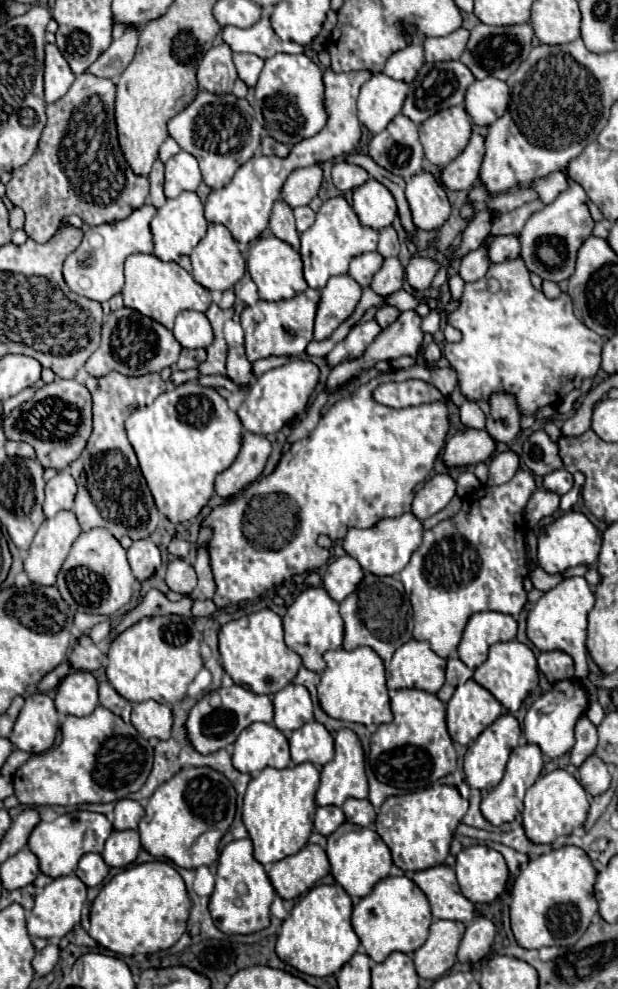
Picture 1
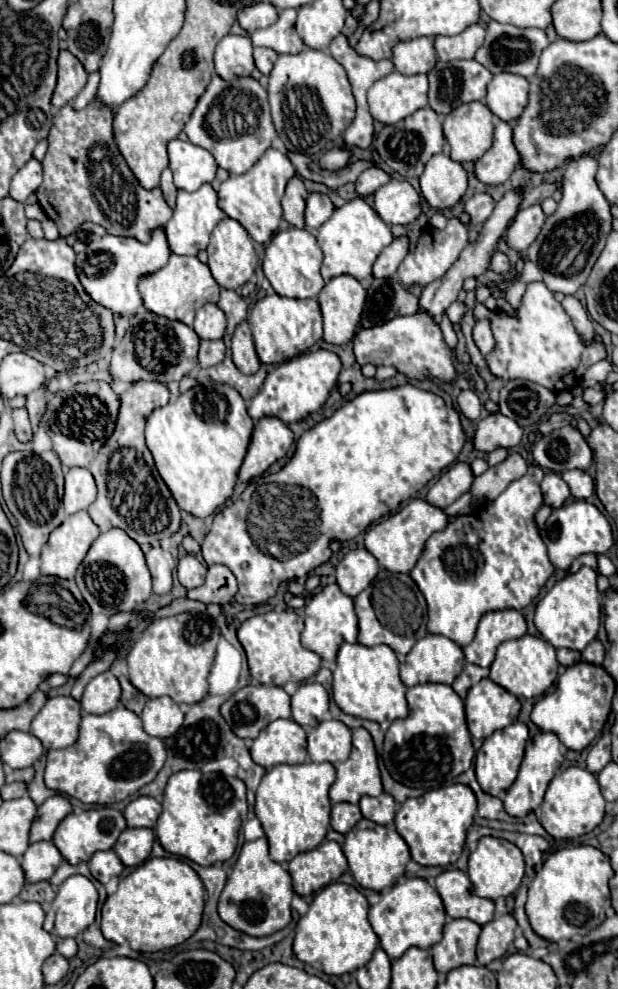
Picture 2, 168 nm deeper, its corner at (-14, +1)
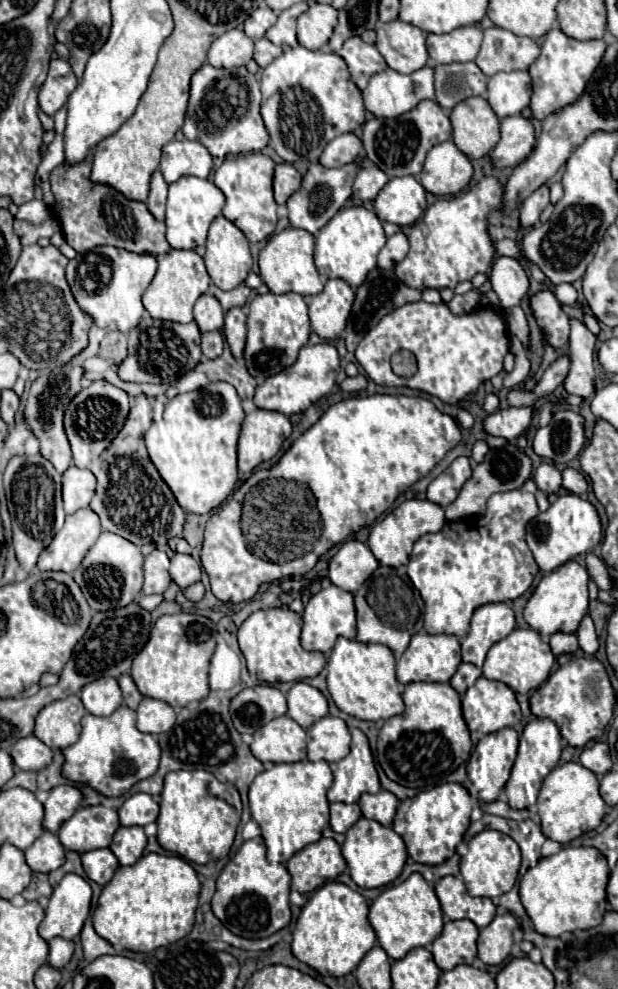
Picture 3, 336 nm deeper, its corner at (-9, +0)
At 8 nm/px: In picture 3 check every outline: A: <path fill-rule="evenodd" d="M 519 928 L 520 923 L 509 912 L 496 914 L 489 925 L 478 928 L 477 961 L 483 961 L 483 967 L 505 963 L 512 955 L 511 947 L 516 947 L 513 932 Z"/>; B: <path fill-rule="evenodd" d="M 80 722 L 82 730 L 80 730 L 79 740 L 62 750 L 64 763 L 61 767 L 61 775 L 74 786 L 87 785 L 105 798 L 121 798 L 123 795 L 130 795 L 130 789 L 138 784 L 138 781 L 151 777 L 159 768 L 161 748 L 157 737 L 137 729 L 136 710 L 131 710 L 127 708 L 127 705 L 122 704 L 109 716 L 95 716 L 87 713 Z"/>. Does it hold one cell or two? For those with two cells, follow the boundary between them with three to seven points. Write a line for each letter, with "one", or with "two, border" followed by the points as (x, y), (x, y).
A: one
B: one

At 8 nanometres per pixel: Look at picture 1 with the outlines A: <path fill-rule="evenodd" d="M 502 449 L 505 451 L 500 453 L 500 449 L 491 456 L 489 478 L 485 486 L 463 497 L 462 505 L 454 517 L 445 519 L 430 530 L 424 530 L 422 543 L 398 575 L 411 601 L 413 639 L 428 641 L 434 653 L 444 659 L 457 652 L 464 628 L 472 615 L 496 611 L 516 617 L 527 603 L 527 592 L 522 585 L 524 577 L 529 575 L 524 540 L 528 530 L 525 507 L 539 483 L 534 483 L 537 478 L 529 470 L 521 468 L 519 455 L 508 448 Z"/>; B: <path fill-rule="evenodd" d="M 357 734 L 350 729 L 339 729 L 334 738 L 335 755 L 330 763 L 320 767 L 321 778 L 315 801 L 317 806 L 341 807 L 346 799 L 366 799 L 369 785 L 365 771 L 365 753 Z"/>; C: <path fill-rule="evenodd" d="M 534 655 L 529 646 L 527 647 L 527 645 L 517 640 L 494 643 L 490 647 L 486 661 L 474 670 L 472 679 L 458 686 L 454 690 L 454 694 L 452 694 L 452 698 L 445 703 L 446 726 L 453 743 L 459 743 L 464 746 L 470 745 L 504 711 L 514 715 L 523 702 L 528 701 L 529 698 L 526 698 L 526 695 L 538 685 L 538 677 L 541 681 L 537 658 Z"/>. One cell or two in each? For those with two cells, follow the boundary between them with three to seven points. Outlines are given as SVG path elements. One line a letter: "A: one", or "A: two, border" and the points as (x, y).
A: two, border (521, 468), (501, 484), (485, 486)
B: one
C: two, border (472, 679), (483, 686), (501, 704), (504, 710)

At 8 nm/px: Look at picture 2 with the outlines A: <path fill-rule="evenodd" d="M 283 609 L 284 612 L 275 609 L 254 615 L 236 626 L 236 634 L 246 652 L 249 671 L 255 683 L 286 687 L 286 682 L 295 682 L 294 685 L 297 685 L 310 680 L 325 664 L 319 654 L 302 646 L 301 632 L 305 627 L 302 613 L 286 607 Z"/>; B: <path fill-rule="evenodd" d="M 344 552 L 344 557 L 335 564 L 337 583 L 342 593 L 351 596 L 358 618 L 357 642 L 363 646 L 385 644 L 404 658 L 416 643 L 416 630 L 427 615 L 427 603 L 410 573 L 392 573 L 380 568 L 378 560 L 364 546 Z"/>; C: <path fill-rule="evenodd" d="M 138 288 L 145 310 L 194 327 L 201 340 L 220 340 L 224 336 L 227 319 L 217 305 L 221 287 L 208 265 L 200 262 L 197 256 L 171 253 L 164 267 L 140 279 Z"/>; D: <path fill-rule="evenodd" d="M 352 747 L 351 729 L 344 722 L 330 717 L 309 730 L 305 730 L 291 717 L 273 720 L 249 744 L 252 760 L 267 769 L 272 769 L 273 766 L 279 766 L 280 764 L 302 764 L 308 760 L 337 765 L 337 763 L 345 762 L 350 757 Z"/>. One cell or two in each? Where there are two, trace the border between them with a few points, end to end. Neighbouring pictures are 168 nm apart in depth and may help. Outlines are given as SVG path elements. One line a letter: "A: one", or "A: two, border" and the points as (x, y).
A: one
B: two, border (380, 568), (376, 576), (364, 589), (352, 598)
C: two, border (216, 303), (204, 303), (195, 312), (192, 325)
D: two, border (307, 730), (306, 750), (309, 759)

